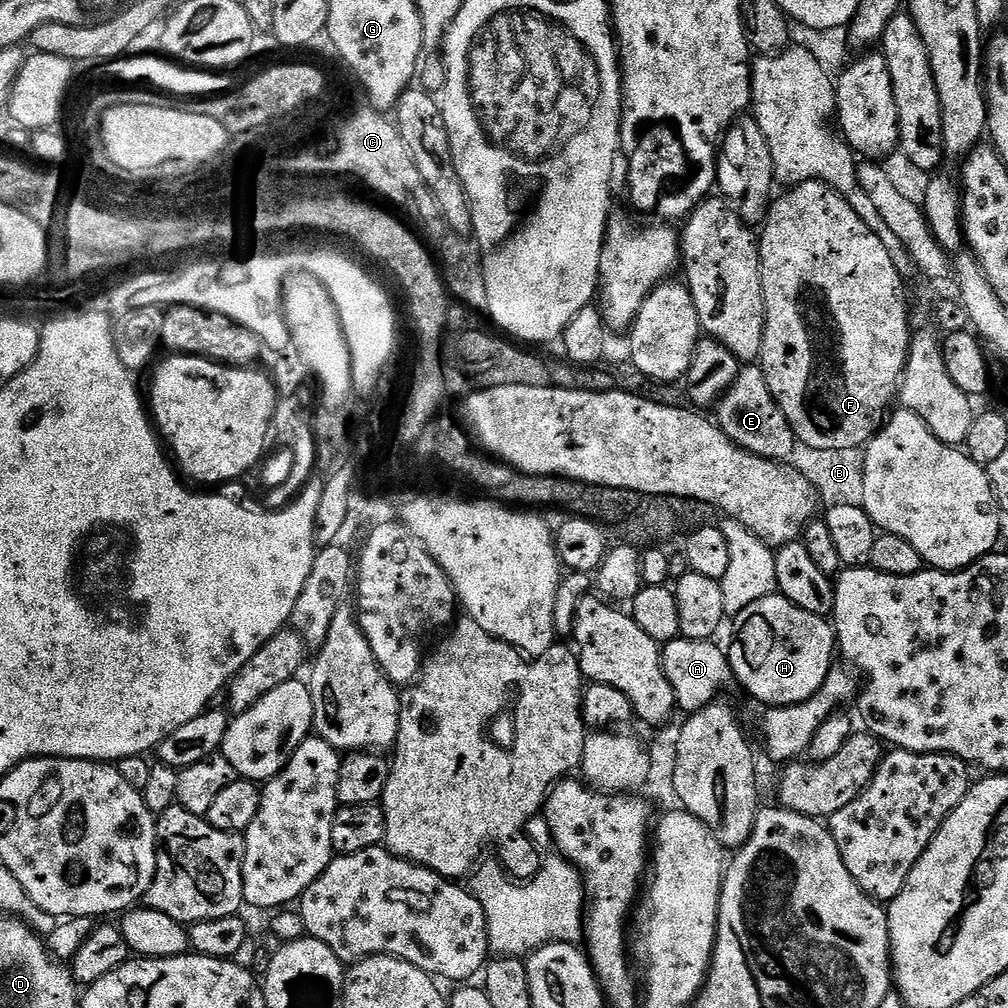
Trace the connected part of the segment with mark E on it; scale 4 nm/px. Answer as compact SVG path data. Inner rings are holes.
M759 366L741 367L740 377L723 397L722 403L715 412L717 416L715 419L722 431L740 448L753 452L756 456L784 462L795 453L798 447L790 422L786 414L782 414L774 394L770 394L770 386L764 377L764 370Z

